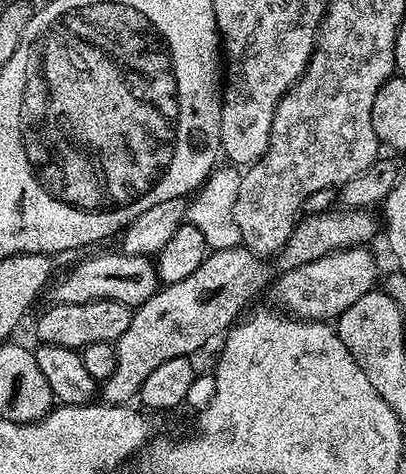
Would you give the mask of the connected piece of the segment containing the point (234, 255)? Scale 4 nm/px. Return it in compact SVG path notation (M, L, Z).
M242 245L227 250L214 249L194 274L160 287L154 296L147 298L147 302L136 305L131 326L127 326L125 333L115 341L115 374L104 380L99 388L104 403L128 405L132 401L129 399L140 393L147 374L162 362L180 356L192 357L200 348L212 345L217 335L228 333L250 307L249 302L268 282L270 285L273 273L268 264Z

